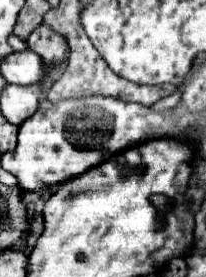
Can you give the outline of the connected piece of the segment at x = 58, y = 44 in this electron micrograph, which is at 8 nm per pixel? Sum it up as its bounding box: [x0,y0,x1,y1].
[27,23,69,69]

